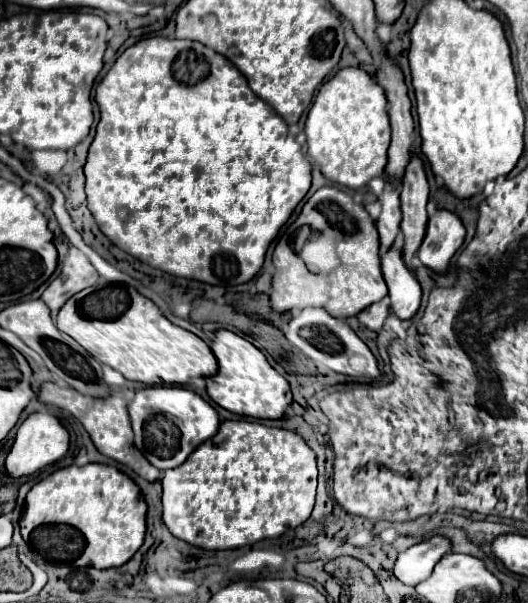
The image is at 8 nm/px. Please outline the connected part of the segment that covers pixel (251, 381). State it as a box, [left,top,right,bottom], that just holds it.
[207,329,291,419]

